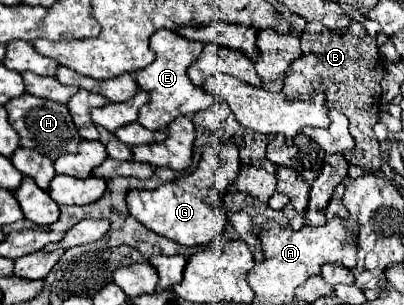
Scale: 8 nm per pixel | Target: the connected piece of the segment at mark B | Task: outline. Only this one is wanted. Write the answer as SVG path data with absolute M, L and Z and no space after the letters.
M308 22L300 40L302 58L290 64L282 92L286 92L286 96L314 96L322 92L326 96L328 108L350 116L350 134L354 136L356 146L354 152L348 152L348 160L366 168L366 172L378 170L381 162L380 144L372 134L372 126L376 122L376 116L380 114L378 100L382 96L380 80L384 74L384 64L376 40L370 38L358 22L352 22L342 30L328 30L324 28L324 24Z

